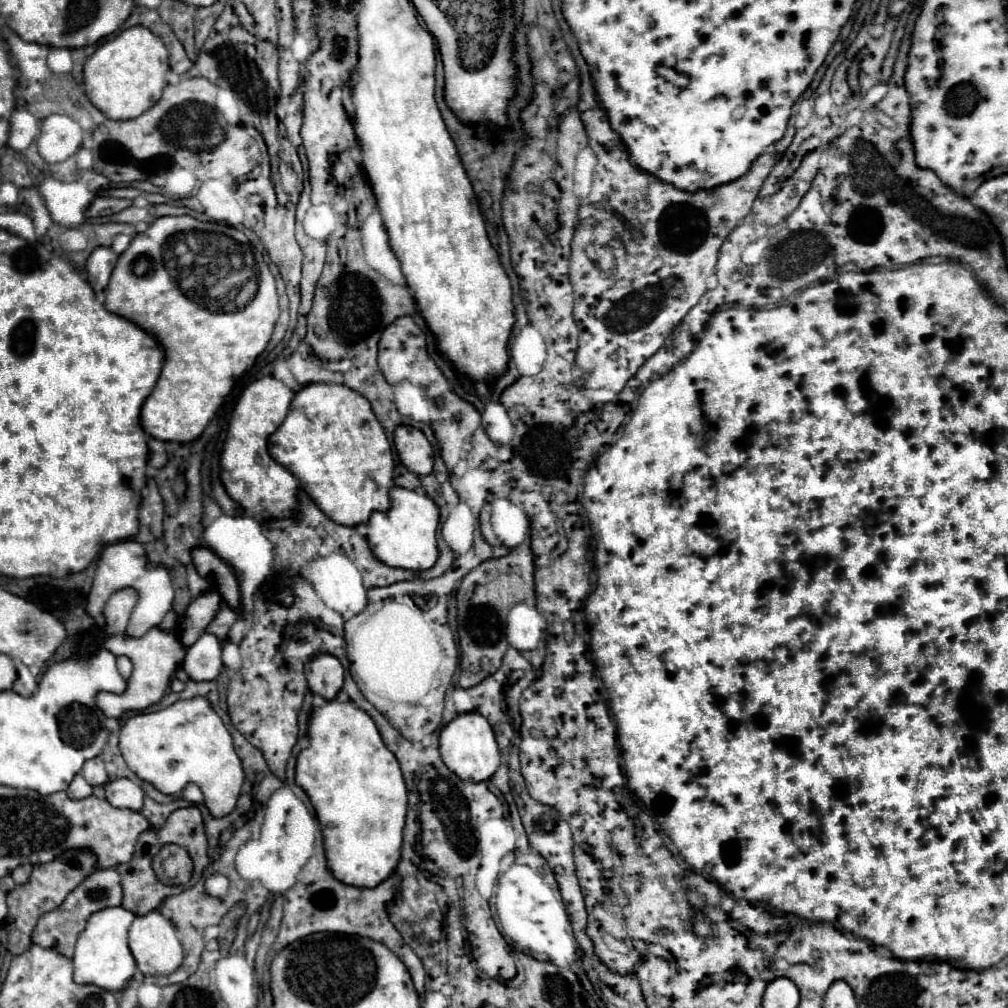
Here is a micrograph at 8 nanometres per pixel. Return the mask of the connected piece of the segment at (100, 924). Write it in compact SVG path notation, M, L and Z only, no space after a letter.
M107 907L91 915L85 931L77 939L73 967L75 983L91 983L109 991L119 991L135 973L135 959L127 947L127 931L135 915L123 907Z

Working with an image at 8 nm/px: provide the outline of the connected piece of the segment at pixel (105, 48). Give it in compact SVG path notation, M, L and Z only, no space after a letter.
M129 27L125 31L121 31L117 37L101 43L97 47L97 51L87 59L85 69L83 69L83 83L85 83L85 91L89 101L109 119L119 119L119 121L127 121L127 119L135 119L139 117L143 111L151 109L159 97L163 87L167 85L167 75L169 71L169 57L167 57L167 47L163 45L163 41L153 35L147 27Z

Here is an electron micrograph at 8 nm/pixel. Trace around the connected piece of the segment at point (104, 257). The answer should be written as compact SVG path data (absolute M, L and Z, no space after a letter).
M97 247L89 255L85 269L93 291L103 291L107 287L115 263L117 263L117 255L109 247Z

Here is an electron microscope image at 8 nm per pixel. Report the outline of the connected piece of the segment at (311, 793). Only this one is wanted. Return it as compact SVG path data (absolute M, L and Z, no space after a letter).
M327 701L323 707L313 709L311 721L309 721L309 747L305 747L299 755L297 755L297 785L307 793L311 805L315 807L317 819L321 823L321 833L323 833L323 843L325 843L325 857L327 857L327 867L329 871L335 875L335 879L339 879L341 883L353 885L353 887L377 887L379 883L383 883L385 879L389 879L393 875L393 871L399 865L401 859L401 845L403 845L403 827L405 827L405 813L407 813L407 787L401 775L401 767L395 759L395 755L385 747L375 723L371 721L371 717L357 709L351 701L347 703L339 703L339 701Z

